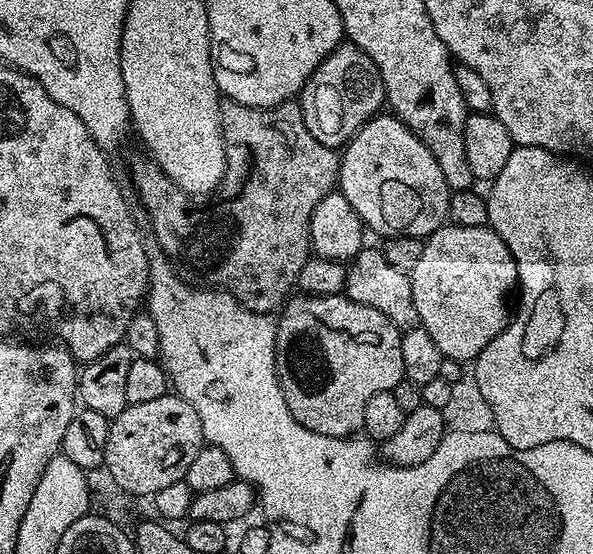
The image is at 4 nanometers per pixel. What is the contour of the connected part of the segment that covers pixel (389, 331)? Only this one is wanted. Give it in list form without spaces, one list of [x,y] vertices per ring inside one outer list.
[[[296,295],[291,298],[279,310],[276,322],[276,374],[278,383],[282,387],[282,399],[286,399],[286,407],[290,407],[290,415],[302,423],[310,431],[318,431],[318,435],[330,435],[331,437],[350,437],[359,434],[364,428],[362,414],[366,412],[366,402],[374,395],[379,393],[390,393],[398,383],[405,380],[404,360],[402,359],[402,339],[400,338],[401,330],[386,319],[374,307],[366,307],[362,303],[354,303],[346,295],[333,295],[331,297],[314,297],[311,295]]]

